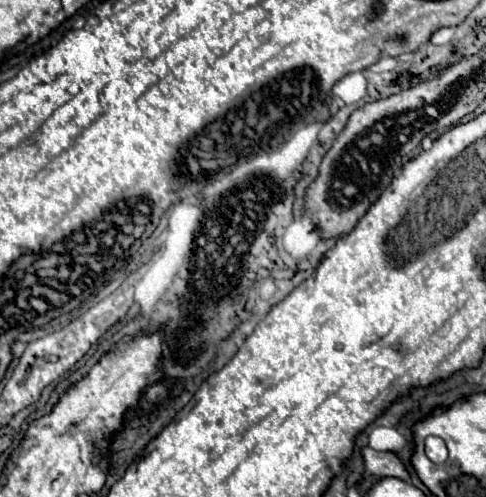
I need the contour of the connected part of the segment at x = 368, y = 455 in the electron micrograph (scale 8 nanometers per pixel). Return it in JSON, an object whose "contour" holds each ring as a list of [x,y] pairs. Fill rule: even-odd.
{"contour":[[[371,447],[363,449],[365,457],[365,477],[375,477],[375,471],[389,471],[389,477],[399,477],[409,481],[409,471],[397,453],[391,451],[375,451]]]}

